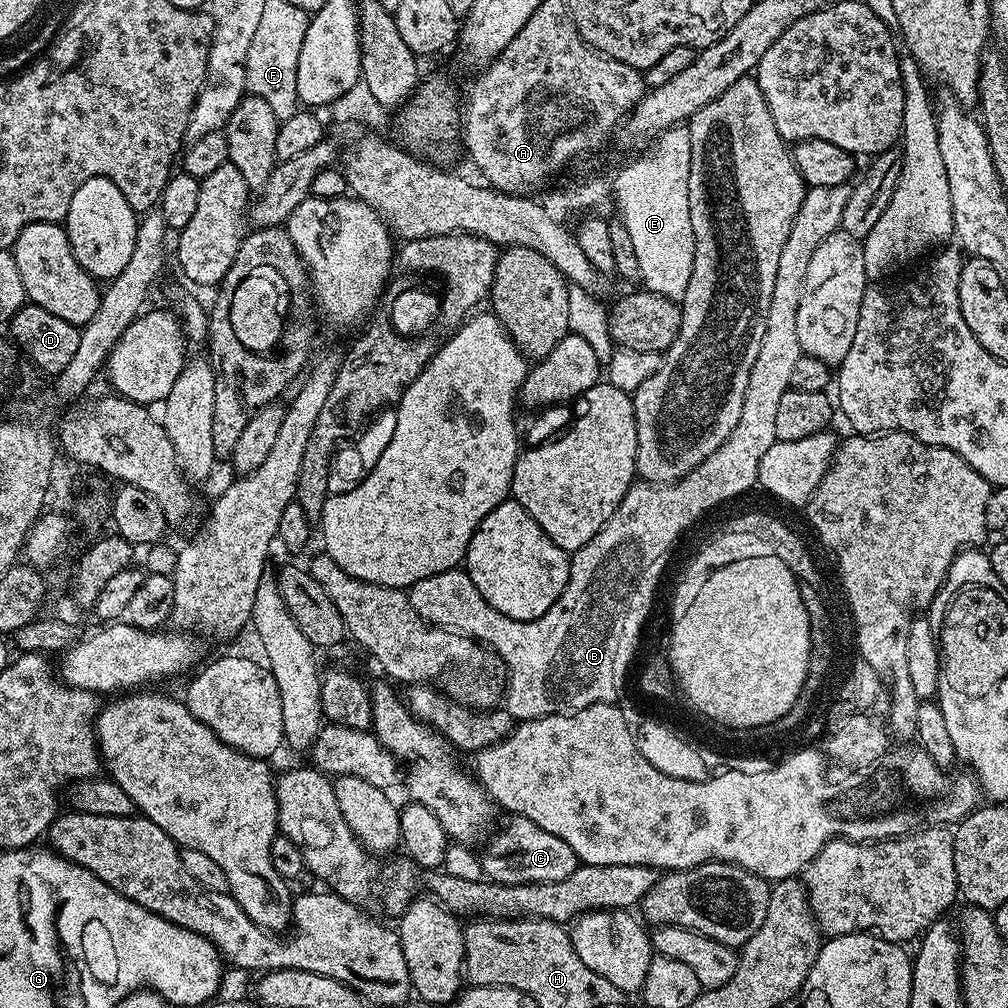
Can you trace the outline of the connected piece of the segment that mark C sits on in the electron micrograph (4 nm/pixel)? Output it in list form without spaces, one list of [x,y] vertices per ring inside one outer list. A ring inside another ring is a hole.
[[[512,816],[509,824],[479,853],[485,877],[494,884],[545,884],[562,882],[574,874],[582,861],[558,834],[534,826],[525,816]]]

